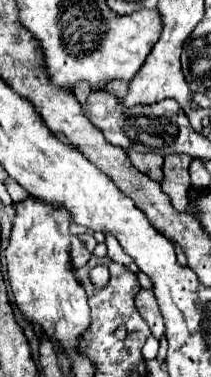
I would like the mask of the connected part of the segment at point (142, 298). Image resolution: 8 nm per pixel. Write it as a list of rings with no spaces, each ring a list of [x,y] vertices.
[[[141,289],[135,297],[135,305],[137,305],[141,317],[147,321],[151,333],[159,339],[165,333],[165,325],[163,325],[163,317],[161,317],[161,311],[157,307],[157,299],[155,299],[153,291],[151,289]]]

